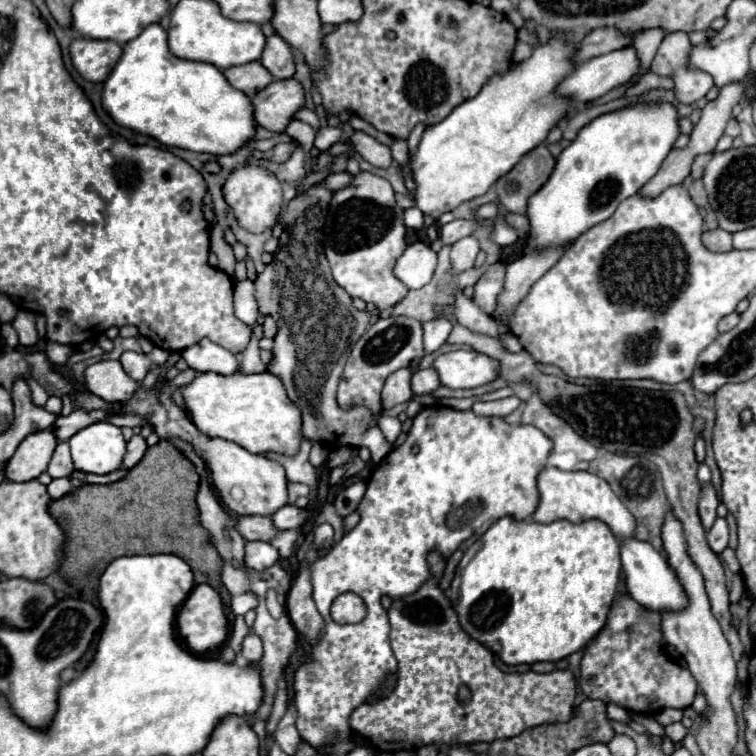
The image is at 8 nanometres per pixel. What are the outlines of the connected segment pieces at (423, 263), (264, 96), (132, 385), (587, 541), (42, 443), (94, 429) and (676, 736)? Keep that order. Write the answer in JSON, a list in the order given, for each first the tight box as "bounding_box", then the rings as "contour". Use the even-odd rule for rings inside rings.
[{"bounding_box":[392,242,436,290],"contour":[[[414,242],[396,260],[392,272],[408,290],[418,290],[432,280],[434,268],[436,252],[432,252],[430,246],[426,246],[424,242]]]},{"bounding_box":[252,80,304,132],"contour":[[[274,80],[252,96],[254,120],[258,126],[284,132],[294,112],[304,106],[304,90],[296,80]]]},{"bounding_box":[84,360,140,402],"contour":[[[102,360],[102,362],[96,362],[96,364],[88,366],[88,368],[84,370],[84,380],[86,380],[86,388],[88,388],[92,394],[96,394],[96,396],[100,396],[102,400],[106,400],[106,402],[124,402],[124,400],[132,398],[132,394],[140,388],[140,386],[122,370],[122,366],[120,366],[118,360]]]},{"bounding_box":[446,516,620,666],"contour":[[[504,516],[500,520],[496,520],[462,556],[460,564],[458,564],[458,574],[452,580],[450,590],[446,592],[448,598],[454,604],[454,610],[458,614],[460,626],[462,630],[474,638],[476,642],[480,642],[482,646],[486,646],[490,652],[494,652],[504,664],[508,666],[516,666],[516,664],[534,664],[534,662],[558,662],[578,650],[582,650],[606,624],[610,606],[614,602],[616,596],[616,586],[618,586],[618,578],[620,578],[620,548],[618,548],[618,540],[614,538],[614,534],[610,532],[610,528],[602,522],[602,520],[586,520],[580,524],[572,524],[568,520],[556,520],[552,524],[536,524],[530,520],[514,520],[510,516]]]},{"bounding_box":[6,428,58,482],"contour":[[[50,428],[26,436],[6,464],[6,478],[12,482],[28,482],[38,478],[46,470],[56,444],[58,440]]]},{"bounding_box":[68,422,126,474],"contour":[[[96,422],[82,428],[68,440],[68,444],[74,468],[94,474],[118,470],[126,452],[122,430],[110,422]]]},{"bounding_box":[666,722,688,742],"contour":[[[674,722],[674,724],[666,726],[666,736],[668,736],[672,742],[682,742],[686,734],[688,734],[688,728],[686,728],[682,722]]]}]

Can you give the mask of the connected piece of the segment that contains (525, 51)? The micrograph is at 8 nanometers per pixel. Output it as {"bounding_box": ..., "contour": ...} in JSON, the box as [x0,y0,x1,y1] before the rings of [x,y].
{"bounding_box":[514,40,534,62],"contour":[[[518,40],[516,48],[514,48],[514,62],[522,62],[522,60],[530,58],[532,52],[534,52],[534,46],[530,46],[530,44]]]}

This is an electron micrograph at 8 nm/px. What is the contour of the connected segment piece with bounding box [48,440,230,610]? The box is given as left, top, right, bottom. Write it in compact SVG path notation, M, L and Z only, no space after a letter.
M160 440L146 450L144 458L122 480L112 484L82 484L74 492L52 500L48 512L66 536L58 572L84 600L96 602L96 582L104 568L118 556L174 554L192 568L196 584L210 584L220 592L222 604L228 610L230 596L220 580L222 560L200 526L196 490L198 474L194 466L172 442Z

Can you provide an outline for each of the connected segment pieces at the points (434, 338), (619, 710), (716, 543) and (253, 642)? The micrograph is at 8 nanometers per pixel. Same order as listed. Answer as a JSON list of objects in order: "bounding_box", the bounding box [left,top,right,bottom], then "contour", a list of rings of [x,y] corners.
[{"bounding_box":[424,320,452,354],"contour":[[[448,320],[424,322],[424,350],[426,350],[426,354],[436,352],[450,336],[450,330],[452,330],[452,324],[448,324]]]},{"bounding_box":[606,704,628,722],"contour":[[[608,704],[606,706],[606,716],[608,716],[608,720],[628,722],[628,712],[622,706],[616,706],[616,704]]]},{"bounding_box":[706,518,728,554],"contour":[[[718,518],[706,538],[708,538],[710,548],[716,554],[720,554],[728,546],[728,522],[726,522],[726,518]]]},{"bounding_box":[240,630,262,664],"contour":[[[250,630],[248,636],[244,638],[240,656],[250,664],[258,664],[260,662],[260,658],[262,658],[262,640],[254,630]]]}]

